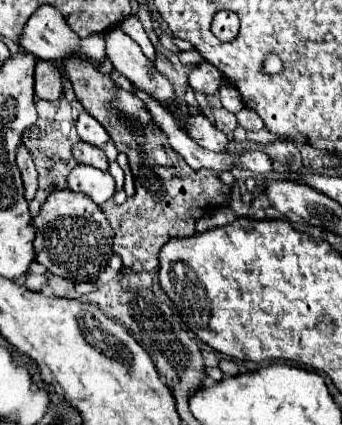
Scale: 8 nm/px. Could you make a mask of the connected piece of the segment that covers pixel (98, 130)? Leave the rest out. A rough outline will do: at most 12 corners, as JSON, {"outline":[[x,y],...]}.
{"outline":[[89,113],[77,119],[81,141],[103,147],[107,131]]}

